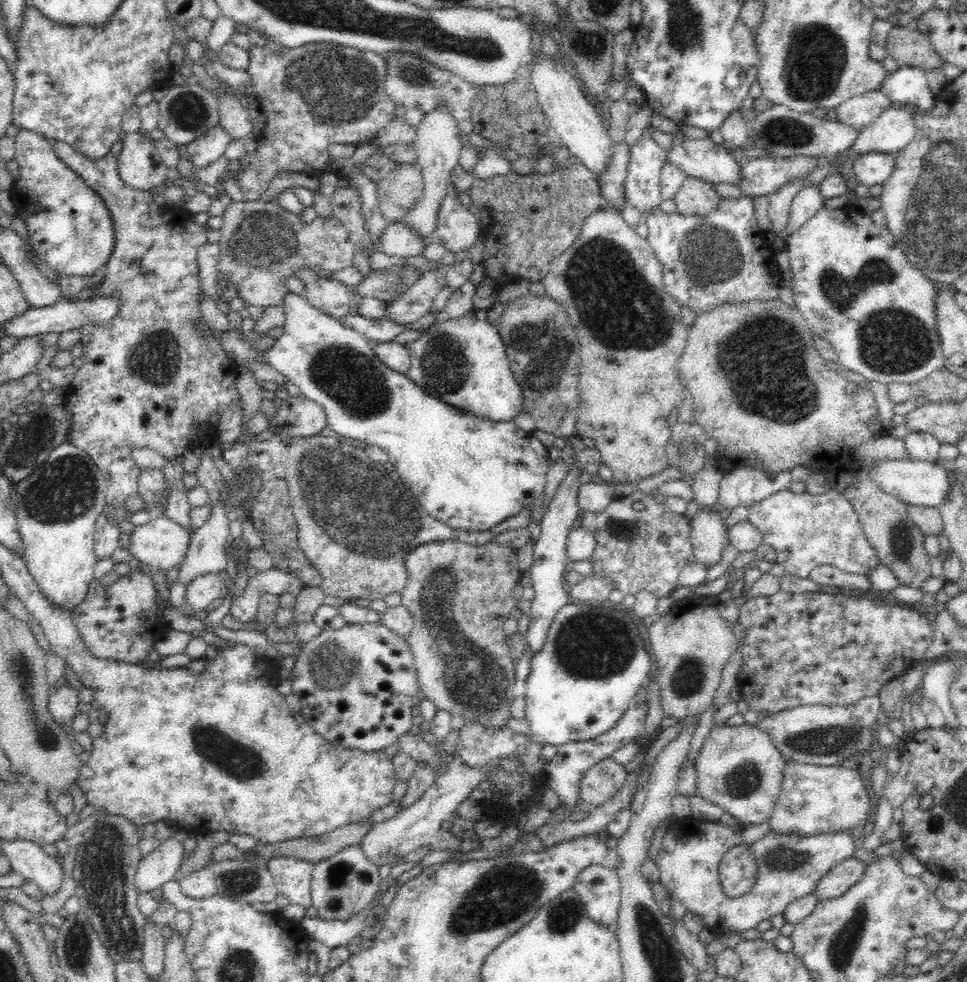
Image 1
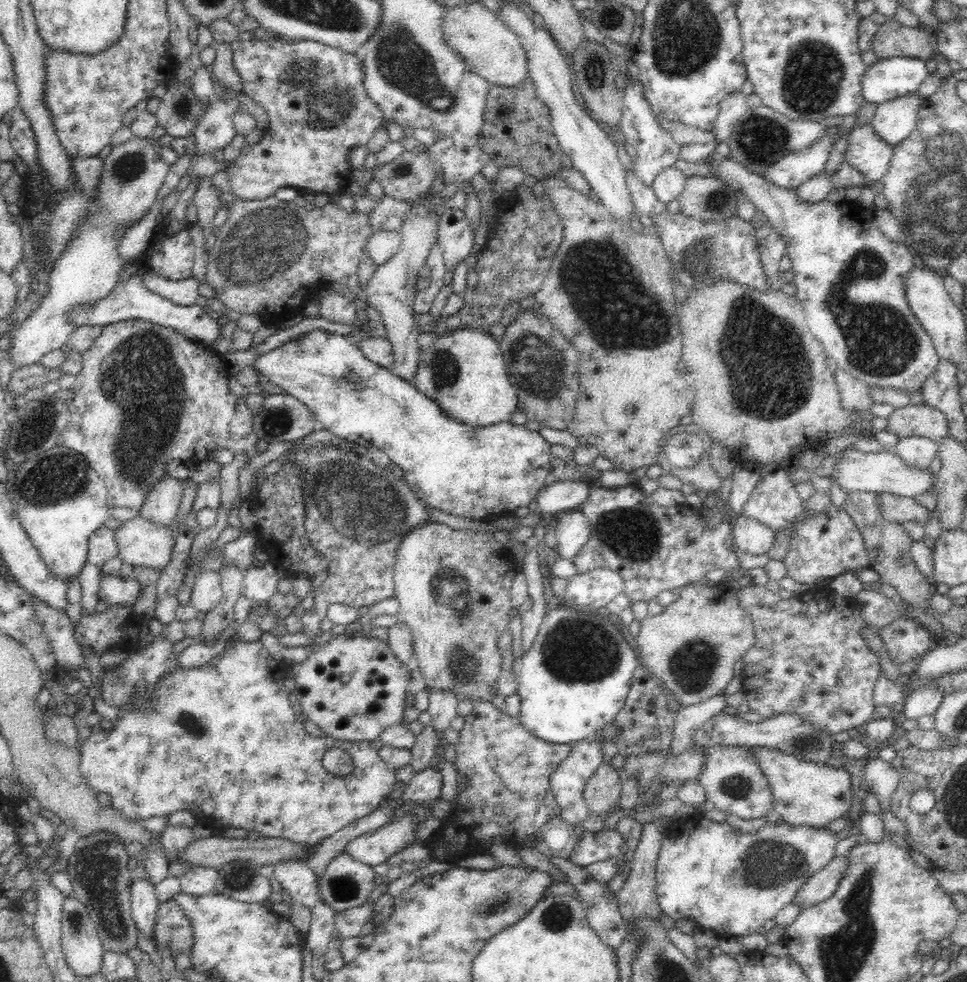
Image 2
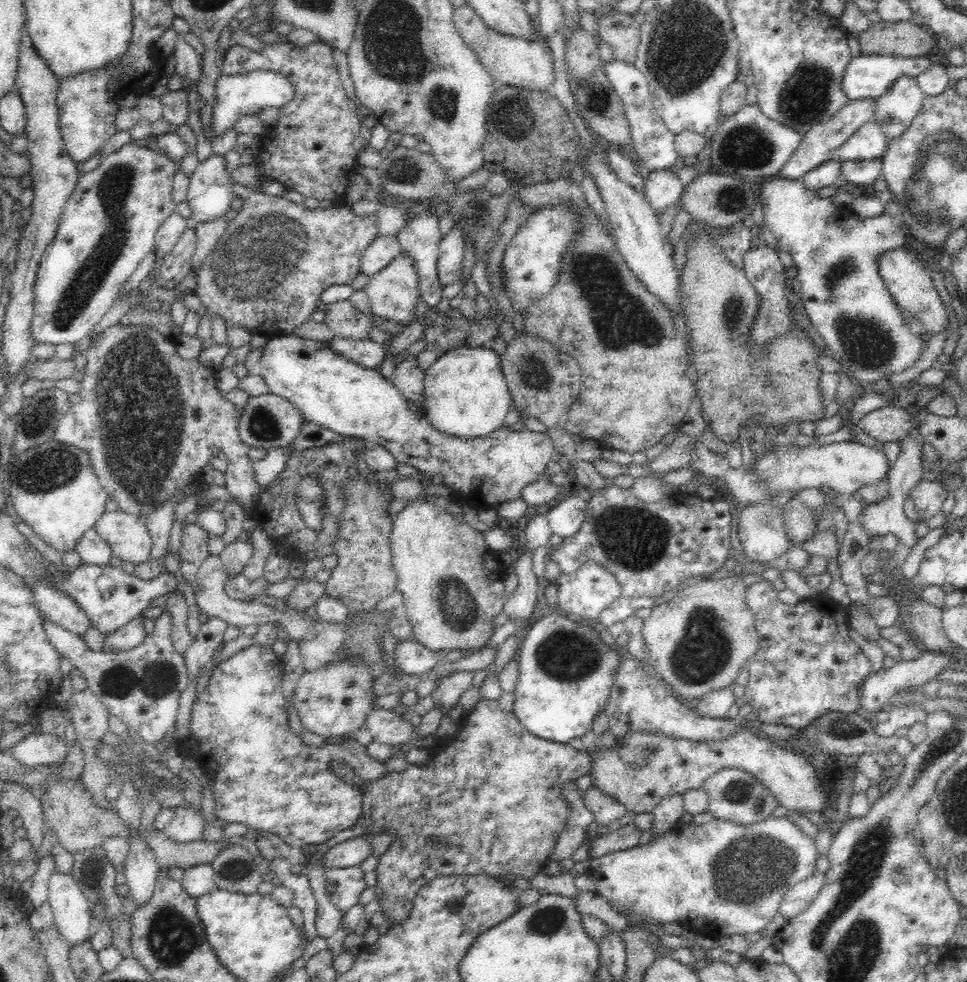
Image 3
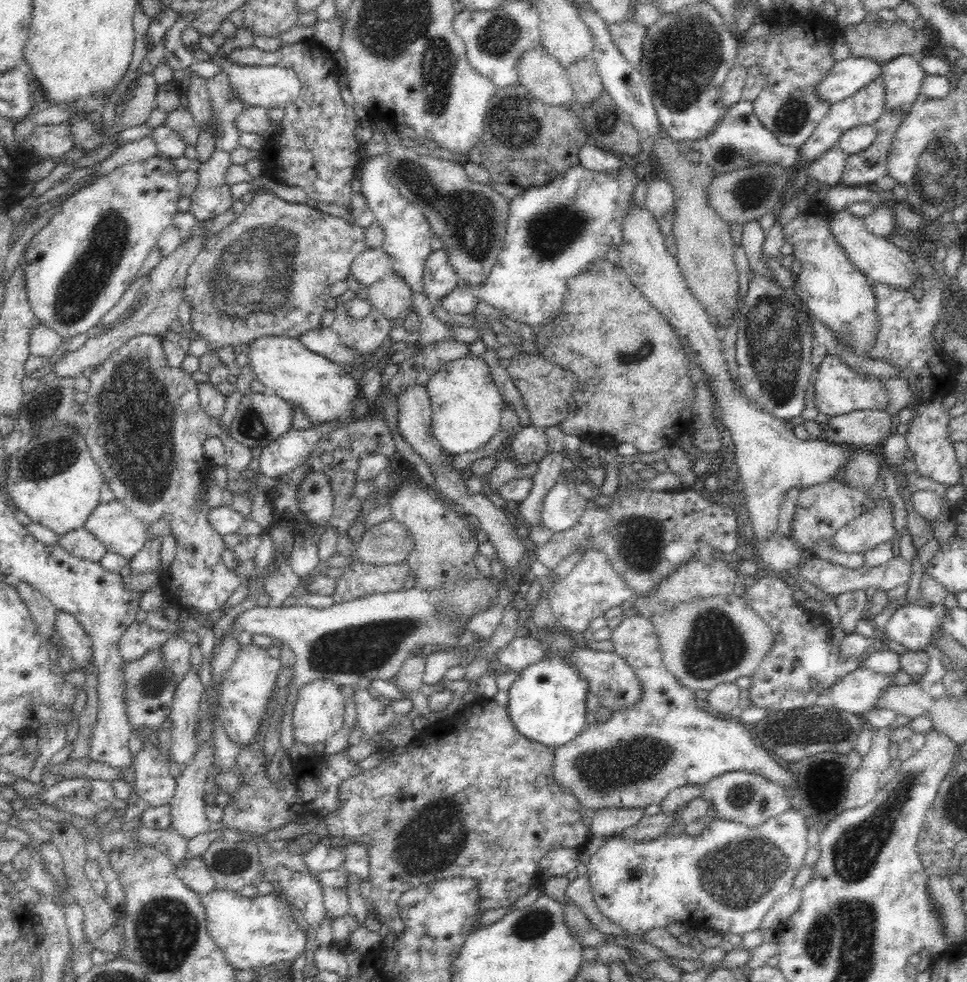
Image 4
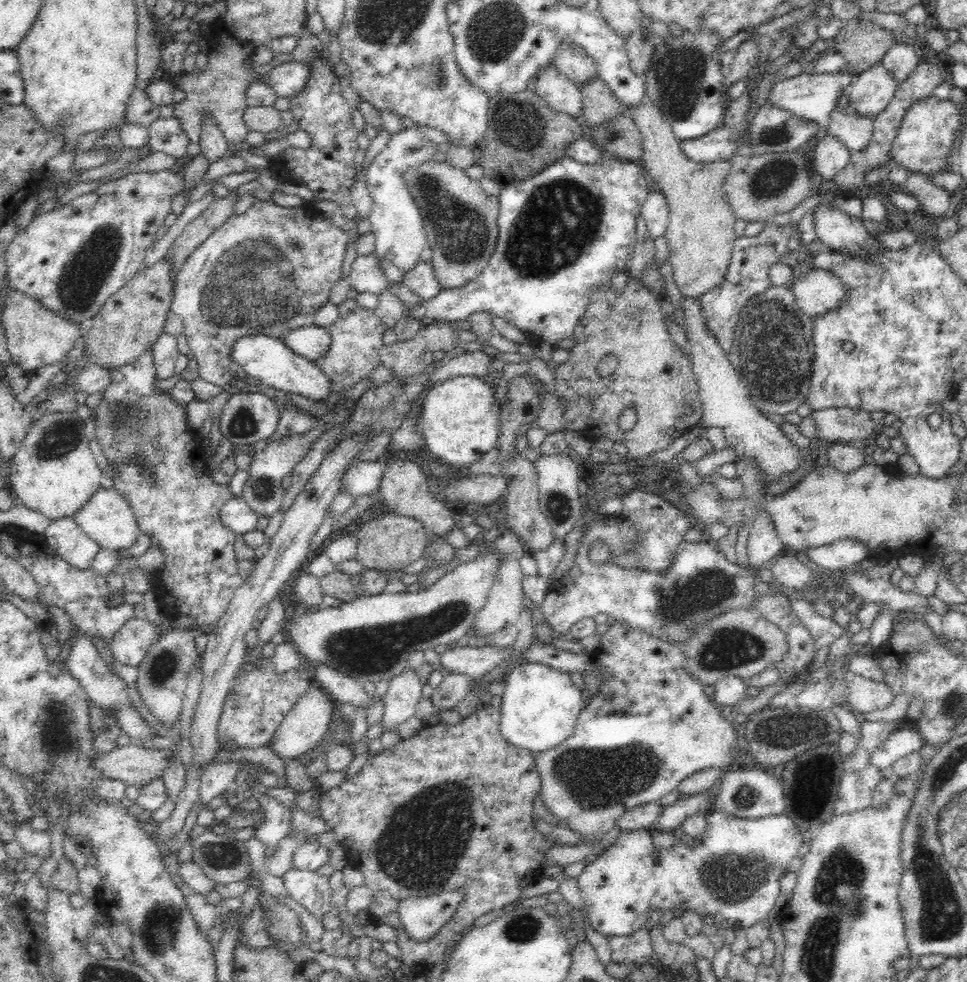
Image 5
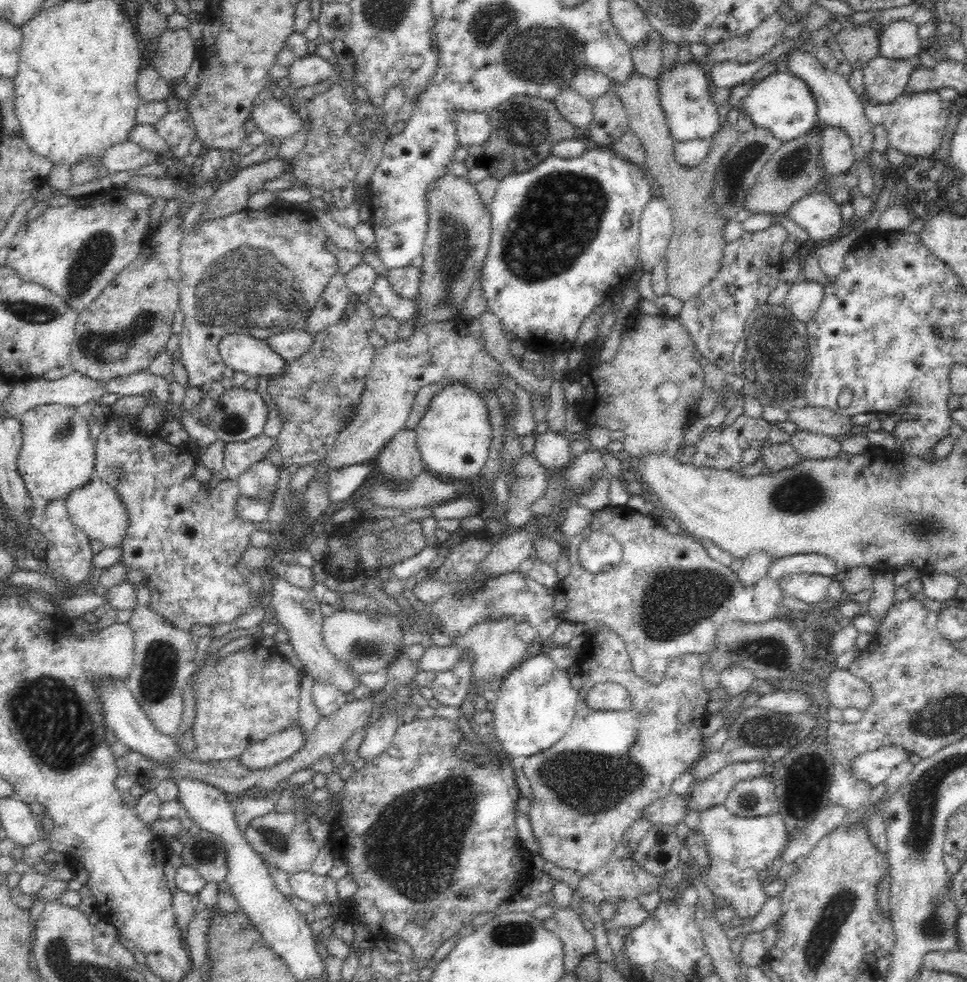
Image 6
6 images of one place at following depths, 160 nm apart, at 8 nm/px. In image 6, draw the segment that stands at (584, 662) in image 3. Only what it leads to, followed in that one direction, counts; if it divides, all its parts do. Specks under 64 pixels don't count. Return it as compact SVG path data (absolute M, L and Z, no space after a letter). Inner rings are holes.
M543 654L527 659L522 660L494 686L497 692L496 701L493 702L494 731L498 744L511 757L532 756L554 746L570 730L578 711L578 691L570 684L571 673L560 670L555 662Z

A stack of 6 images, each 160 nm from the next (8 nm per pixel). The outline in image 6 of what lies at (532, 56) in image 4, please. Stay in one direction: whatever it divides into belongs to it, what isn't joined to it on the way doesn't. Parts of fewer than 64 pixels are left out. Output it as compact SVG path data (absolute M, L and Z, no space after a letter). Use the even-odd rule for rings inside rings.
M570 86L564 89L553 100L560 114L574 125L574 128L582 128L588 130L594 116L593 103L588 99L580 96Z

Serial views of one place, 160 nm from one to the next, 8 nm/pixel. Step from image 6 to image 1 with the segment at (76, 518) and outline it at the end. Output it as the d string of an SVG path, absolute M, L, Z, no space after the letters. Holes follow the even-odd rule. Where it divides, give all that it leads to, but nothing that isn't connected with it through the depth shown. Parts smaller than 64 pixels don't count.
M165 514L152 516L145 524L135 526L128 534L129 542L127 549L134 558L141 563L148 564L153 570L168 570L182 562L189 547L188 533L180 524L170 520Z

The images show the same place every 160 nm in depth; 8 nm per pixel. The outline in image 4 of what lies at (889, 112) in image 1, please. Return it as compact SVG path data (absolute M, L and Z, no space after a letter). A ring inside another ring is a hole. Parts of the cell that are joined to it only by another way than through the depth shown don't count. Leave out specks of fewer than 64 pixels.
M901 54L882 63L885 110L899 110L907 114L916 96L921 93L921 84L926 75L919 59L911 54Z

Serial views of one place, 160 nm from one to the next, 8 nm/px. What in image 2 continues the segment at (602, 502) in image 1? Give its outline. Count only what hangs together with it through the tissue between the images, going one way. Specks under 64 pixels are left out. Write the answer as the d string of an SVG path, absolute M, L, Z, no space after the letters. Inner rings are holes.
M564 479L546 482L537 492L534 501L538 512L552 516L556 512L579 509L580 504L588 498L590 482L583 479Z

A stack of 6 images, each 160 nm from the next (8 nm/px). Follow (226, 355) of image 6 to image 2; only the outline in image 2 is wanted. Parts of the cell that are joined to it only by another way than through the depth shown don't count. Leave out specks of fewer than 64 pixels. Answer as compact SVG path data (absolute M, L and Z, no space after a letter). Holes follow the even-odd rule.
M312 330L307 333L302 333L300 336L290 339L282 346L277 346L270 352L265 352L260 355L253 364L253 368L262 372L268 381L280 386L282 393L290 395L298 399L304 406L308 407L308 411L312 411L315 422L321 422L322 428L329 430L332 434L345 439L348 442L356 443L358 445L368 445L370 448L382 450L389 456L391 462L398 464L403 470L404 479L410 485L410 488L415 492L415 495L424 504L430 504L432 508L444 510L446 514L454 514L454 516L461 516L462 518L474 520L481 520L490 522L501 515L509 514L518 506L527 506L534 501L537 492L544 486L547 481L546 476L554 469L551 467L552 460L551 445L543 438L538 431L528 430L524 425L516 425L510 422L499 422L487 427L473 427L468 424L462 424L452 419L452 417L444 414L440 410L440 405L436 401L428 398L422 394L412 383L408 383L399 376L394 375L387 367L380 366L370 360L366 359L362 351L358 349L356 340L346 338L344 335L334 334L324 330Z

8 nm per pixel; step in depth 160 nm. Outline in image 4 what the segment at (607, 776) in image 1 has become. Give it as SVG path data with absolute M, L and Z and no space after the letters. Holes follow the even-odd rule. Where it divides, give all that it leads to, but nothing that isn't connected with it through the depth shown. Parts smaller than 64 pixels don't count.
M640 807L600 809L593 814L586 838L605 839L610 835L622 833L637 825L644 815L646 815L645 809Z

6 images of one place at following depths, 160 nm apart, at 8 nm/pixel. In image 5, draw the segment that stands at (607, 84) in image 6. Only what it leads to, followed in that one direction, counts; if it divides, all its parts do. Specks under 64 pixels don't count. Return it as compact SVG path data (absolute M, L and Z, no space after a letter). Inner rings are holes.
M562 44L553 64L568 80L582 88L589 80L595 79L597 70L594 61L586 55L582 47Z

